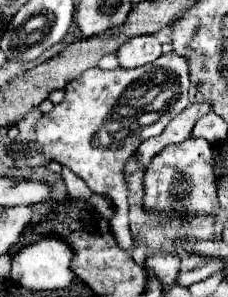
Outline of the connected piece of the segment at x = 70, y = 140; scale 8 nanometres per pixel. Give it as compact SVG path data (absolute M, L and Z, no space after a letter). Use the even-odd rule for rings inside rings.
M170 52L148 66L124 70L88 70L74 78L66 88L64 100L52 112L42 114L36 124L36 142L42 154L68 166L76 172L94 194L112 198L116 214L110 222L118 246L132 254L134 240L128 230L128 202L124 164L134 154L136 146L152 136L158 136L168 122L178 116L188 102L190 72L188 60Z

